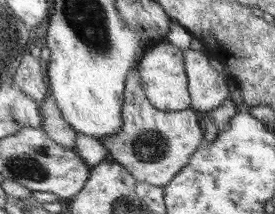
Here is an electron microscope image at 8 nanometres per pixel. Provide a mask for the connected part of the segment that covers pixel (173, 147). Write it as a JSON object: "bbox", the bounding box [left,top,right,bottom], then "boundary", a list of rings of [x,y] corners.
{"bbox":[101,63,204,187],"boundary":[[[139,63],[128,73],[121,107],[122,127],[115,134],[101,137],[110,158],[123,165],[137,181],[164,187],[190,161],[190,156],[204,141],[201,113],[192,108],[182,111],[162,111],[155,108],[141,84]]]}

